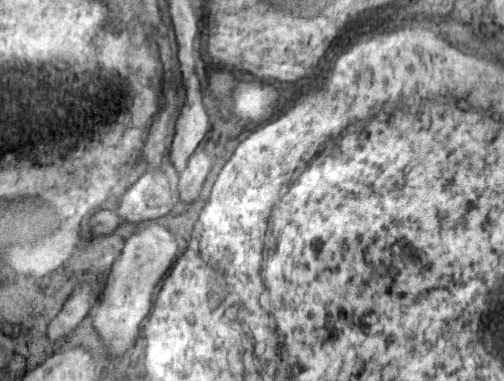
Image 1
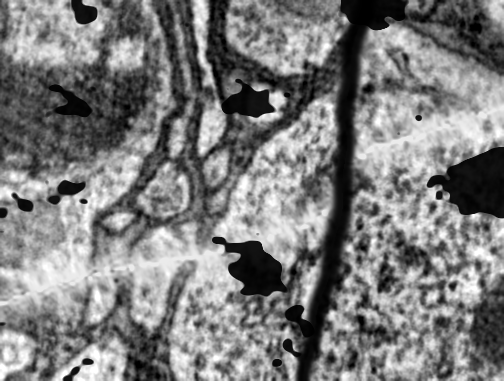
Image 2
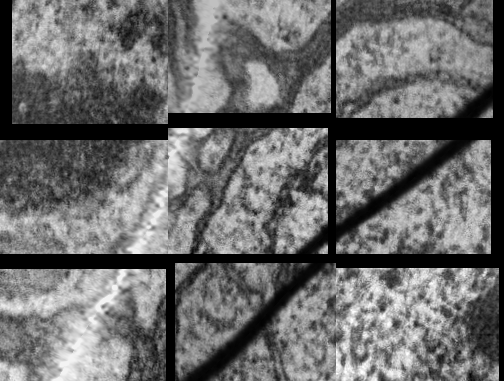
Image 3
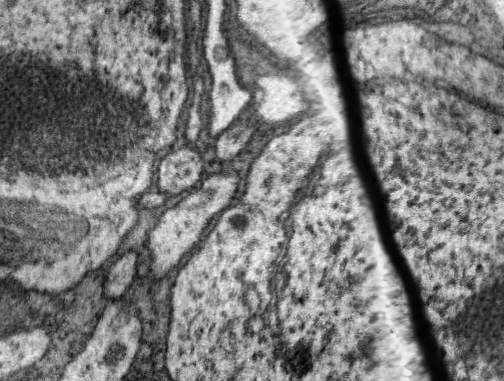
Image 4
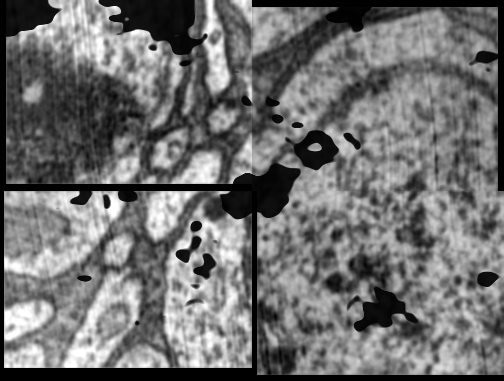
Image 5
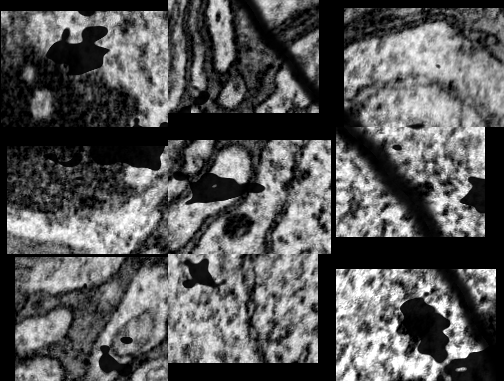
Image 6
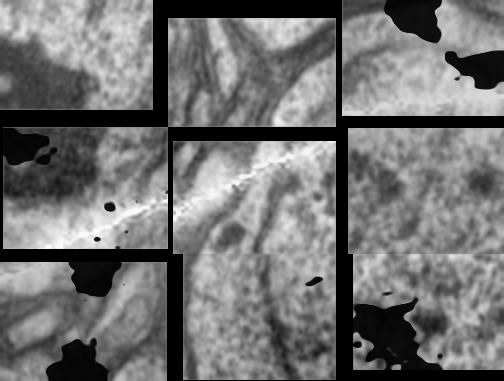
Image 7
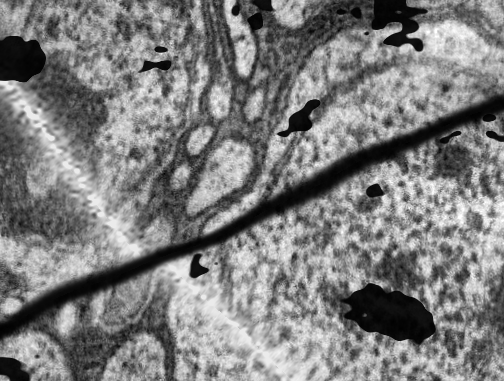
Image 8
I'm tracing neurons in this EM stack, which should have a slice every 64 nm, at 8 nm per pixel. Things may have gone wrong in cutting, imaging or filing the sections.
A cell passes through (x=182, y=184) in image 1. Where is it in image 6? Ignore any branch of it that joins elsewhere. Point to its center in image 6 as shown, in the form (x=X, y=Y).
(x=232, y=94)

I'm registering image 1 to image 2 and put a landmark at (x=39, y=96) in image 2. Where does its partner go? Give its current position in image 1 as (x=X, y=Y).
(x=33, y=94)

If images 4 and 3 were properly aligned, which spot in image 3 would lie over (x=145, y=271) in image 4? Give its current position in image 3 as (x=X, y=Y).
(x=136, y=289)

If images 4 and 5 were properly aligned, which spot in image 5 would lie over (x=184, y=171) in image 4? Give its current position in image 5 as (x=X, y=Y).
(x=168, y=157)

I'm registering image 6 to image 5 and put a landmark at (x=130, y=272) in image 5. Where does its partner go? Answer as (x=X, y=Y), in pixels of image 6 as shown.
(x=151, y=286)

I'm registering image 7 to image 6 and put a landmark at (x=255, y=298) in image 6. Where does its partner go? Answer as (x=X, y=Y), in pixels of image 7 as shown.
(x=280, y=318)

